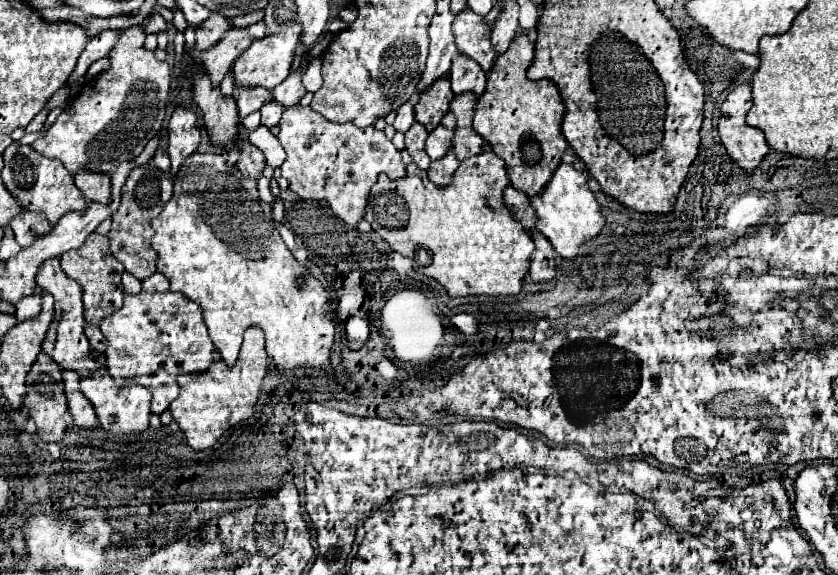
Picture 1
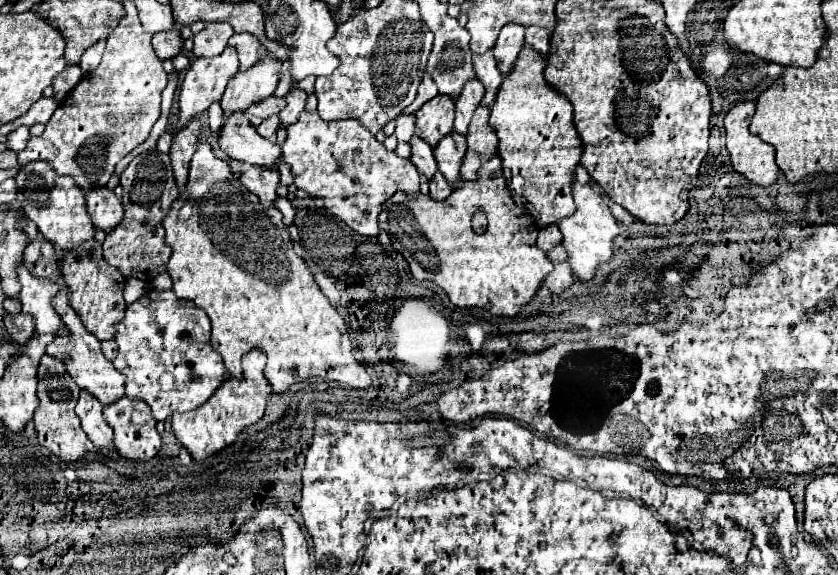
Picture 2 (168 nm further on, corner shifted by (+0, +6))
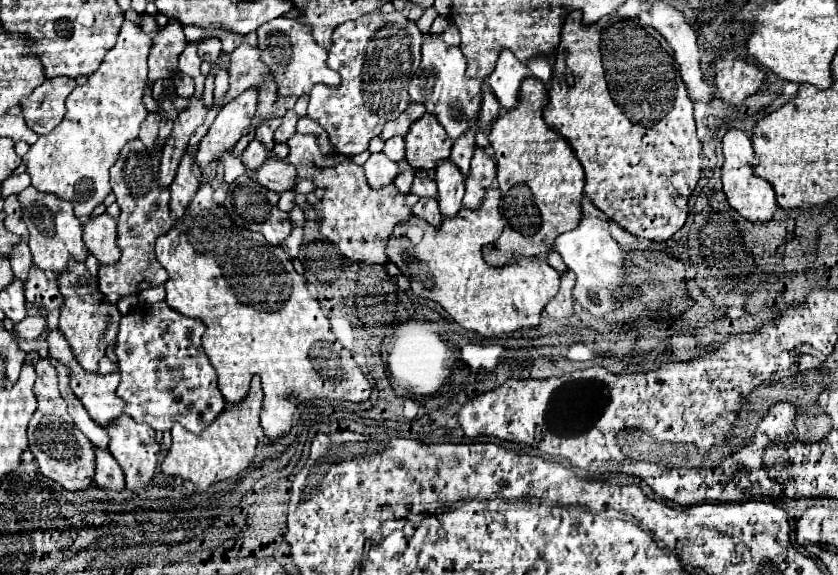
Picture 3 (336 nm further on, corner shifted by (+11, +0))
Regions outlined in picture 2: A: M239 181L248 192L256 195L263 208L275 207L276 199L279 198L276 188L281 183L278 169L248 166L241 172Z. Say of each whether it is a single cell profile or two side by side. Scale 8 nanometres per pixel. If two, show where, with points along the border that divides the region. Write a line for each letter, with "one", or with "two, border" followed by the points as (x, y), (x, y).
A: one

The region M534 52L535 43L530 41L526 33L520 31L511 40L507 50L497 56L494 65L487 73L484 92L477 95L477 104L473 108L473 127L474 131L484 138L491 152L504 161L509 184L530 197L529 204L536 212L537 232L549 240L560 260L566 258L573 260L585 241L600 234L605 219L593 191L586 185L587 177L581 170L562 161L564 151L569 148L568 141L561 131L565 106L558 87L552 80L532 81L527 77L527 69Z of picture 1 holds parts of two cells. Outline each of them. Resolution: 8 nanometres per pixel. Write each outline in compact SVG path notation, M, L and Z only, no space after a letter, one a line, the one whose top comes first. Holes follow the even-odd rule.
M521 31L517 33L507 50L494 60L494 65L487 73L485 90L477 95L477 104L473 108L474 131L484 138L491 152L504 161L509 184L529 197L544 188L562 161L564 151L569 148L568 141L561 131L565 106L558 87L552 80L532 81L527 77L527 69L532 62L534 52L535 43L530 41L528 35Z
M561 161L539 193L530 196L529 204L536 212L536 230L552 244L561 259L572 259L579 254L579 247L600 234L605 219L601 206L588 186L587 177L570 163Z

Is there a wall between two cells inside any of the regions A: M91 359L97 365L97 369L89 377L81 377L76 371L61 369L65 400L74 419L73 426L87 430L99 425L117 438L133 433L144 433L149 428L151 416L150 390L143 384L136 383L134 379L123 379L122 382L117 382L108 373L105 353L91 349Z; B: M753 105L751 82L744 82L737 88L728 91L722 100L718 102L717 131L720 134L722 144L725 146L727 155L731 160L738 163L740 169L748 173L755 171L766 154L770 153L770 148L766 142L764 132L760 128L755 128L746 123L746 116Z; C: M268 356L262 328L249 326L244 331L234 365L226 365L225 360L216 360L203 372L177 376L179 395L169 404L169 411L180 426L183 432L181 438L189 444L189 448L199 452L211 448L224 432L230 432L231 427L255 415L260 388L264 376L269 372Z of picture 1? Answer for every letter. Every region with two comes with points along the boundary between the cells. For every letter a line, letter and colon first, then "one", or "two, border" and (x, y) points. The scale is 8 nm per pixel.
A: two, border (80, 376), (78, 380), (79, 391), (91, 404), (99, 424)
B: one
C: one

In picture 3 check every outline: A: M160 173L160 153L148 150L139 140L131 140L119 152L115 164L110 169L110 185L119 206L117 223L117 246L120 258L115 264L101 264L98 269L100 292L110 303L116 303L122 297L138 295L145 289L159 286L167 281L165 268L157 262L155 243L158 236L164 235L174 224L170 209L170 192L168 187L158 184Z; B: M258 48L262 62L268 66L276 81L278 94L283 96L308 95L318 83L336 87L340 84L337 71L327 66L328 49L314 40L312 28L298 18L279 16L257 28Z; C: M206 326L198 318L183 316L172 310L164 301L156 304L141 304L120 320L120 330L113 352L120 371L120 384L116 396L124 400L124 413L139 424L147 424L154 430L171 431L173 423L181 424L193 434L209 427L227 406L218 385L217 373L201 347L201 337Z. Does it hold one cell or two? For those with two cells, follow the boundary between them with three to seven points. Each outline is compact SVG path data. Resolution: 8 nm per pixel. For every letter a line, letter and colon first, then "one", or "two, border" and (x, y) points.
A: one
B: one
C: one

